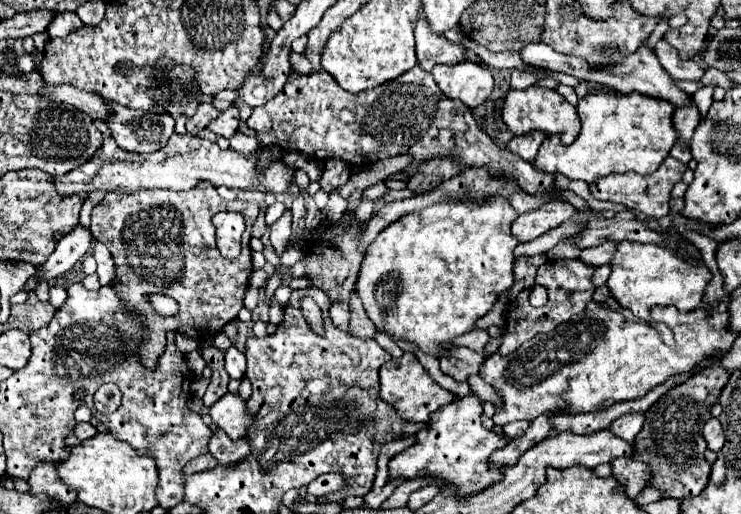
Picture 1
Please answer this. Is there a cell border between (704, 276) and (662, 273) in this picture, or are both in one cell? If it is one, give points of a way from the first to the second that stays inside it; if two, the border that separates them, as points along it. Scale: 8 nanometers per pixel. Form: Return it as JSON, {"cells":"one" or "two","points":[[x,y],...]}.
{"cells":"one","points":[[683,277]]}

